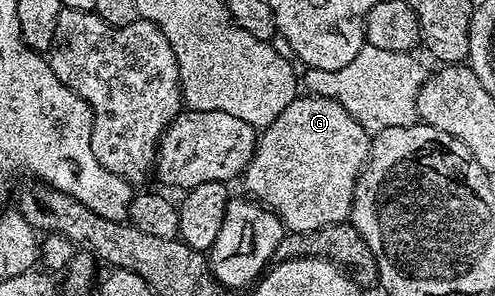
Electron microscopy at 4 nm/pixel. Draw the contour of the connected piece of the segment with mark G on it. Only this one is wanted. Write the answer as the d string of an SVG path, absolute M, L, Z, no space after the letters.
M299 96L292 100L292 104L288 104L288 108L284 108L284 112L280 112L280 116L276 116L276 120L272 120L272 124L265 127L258 134L258 143L254 149L254 155L249 164L246 165L244 171L244 179L246 178L245 193L249 197L259 201L263 206L281 220L282 225L290 232L312 232L312 228L324 228L324 224L332 224L333 222L345 222L350 216L350 204L354 199L354 189L356 188L356 180L362 175L362 169L366 167L366 161L370 155L370 139L371 135L352 117L343 106L336 100L331 98L315 98L313 96Z

